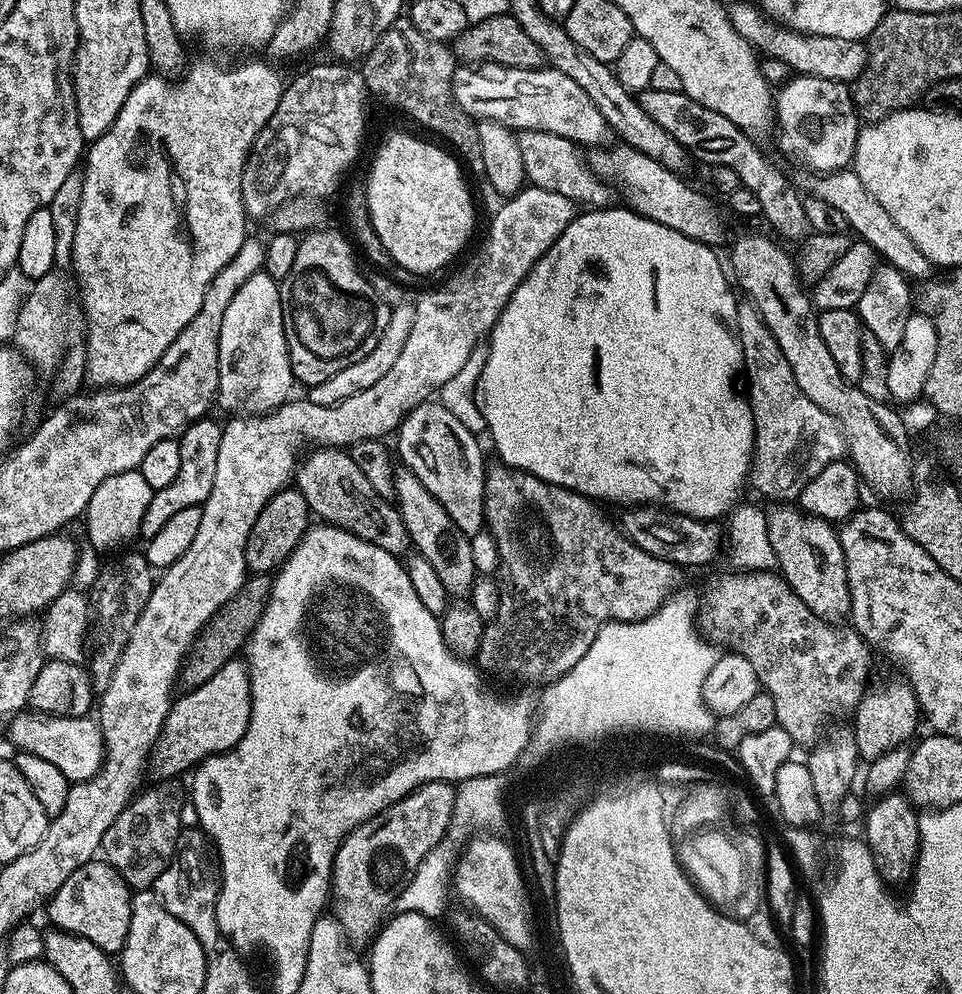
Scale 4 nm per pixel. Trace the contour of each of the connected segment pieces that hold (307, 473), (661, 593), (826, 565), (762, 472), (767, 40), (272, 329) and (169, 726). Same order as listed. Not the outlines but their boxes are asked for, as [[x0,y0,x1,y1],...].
[[294,446,409,556],[474,468,677,686],[768,506,852,626],[736,302,846,502],[727,4,866,82],[216,270,293,418],[150,658,252,778]]

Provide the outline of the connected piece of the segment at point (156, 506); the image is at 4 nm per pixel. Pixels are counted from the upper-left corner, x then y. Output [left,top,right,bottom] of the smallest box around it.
[140,418,224,541]

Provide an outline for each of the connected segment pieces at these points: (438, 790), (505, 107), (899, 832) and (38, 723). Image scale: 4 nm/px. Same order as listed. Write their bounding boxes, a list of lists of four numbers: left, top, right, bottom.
[[330,780,456,937],[452,66,610,146],[862,794,920,886],[7,710,106,782]]

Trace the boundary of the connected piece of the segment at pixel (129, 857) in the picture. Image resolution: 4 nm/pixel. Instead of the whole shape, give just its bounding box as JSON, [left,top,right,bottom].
[100,783,186,890]

